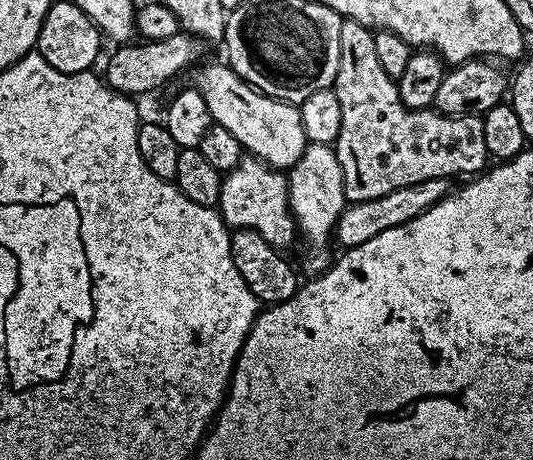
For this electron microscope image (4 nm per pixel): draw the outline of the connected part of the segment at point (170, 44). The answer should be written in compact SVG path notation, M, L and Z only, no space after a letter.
M182 30L175 36L169 36L167 40L138 43L135 46L118 45L117 51L110 56L109 63L105 66L103 81L110 90L116 90L118 94L138 96L137 94L145 94L161 87L187 64L201 59L205 50L209 48L204 39L194 38Z

